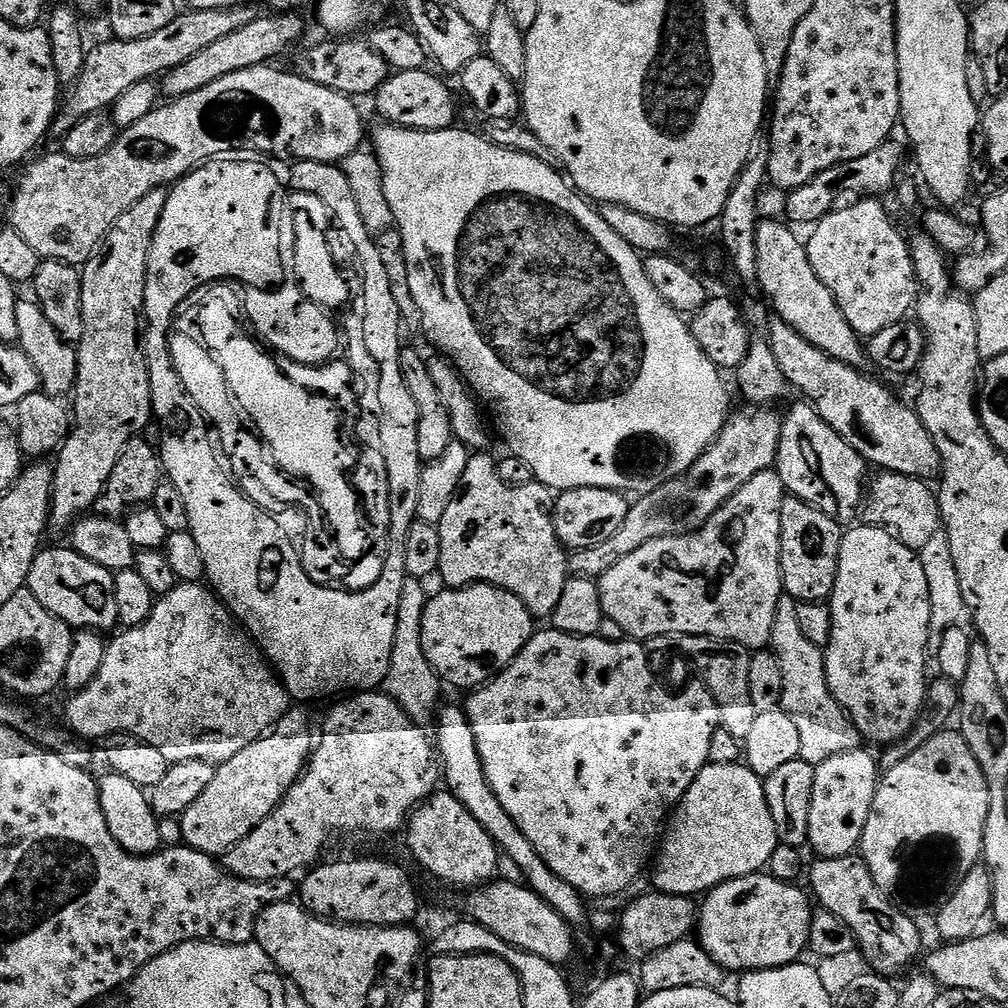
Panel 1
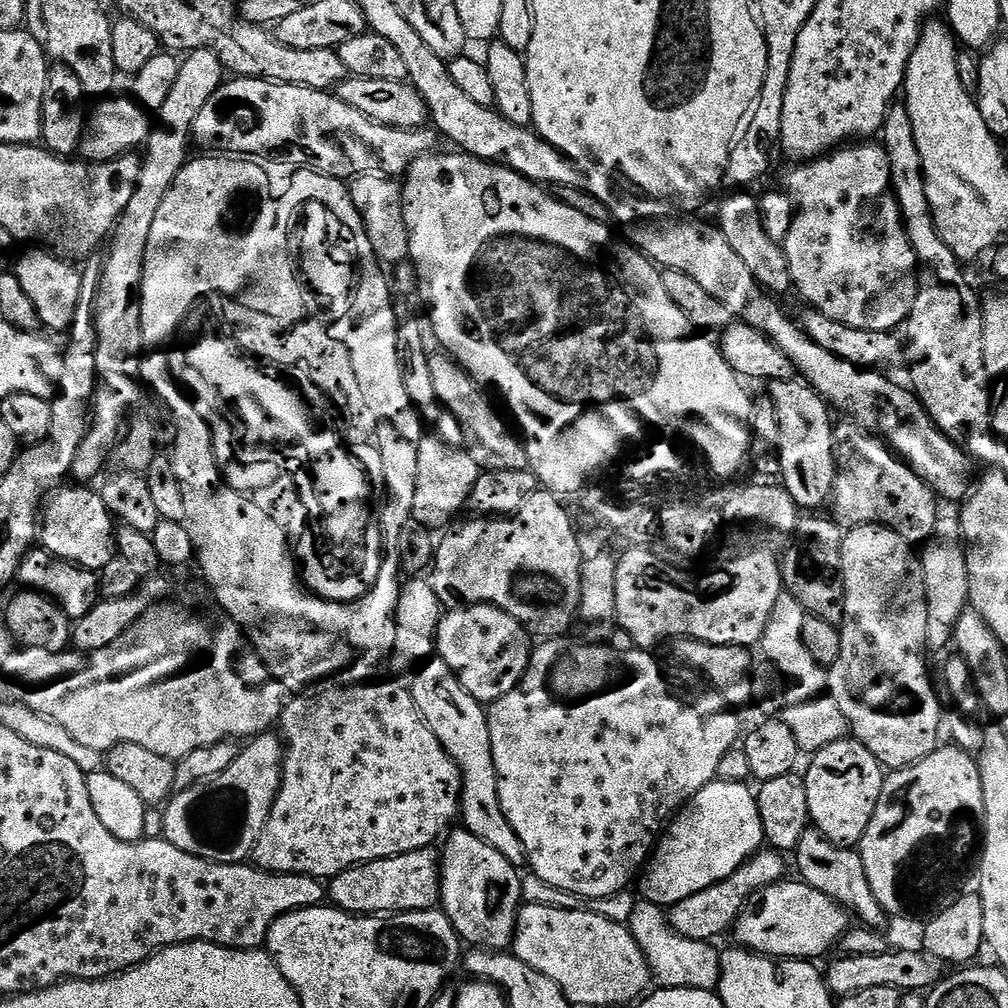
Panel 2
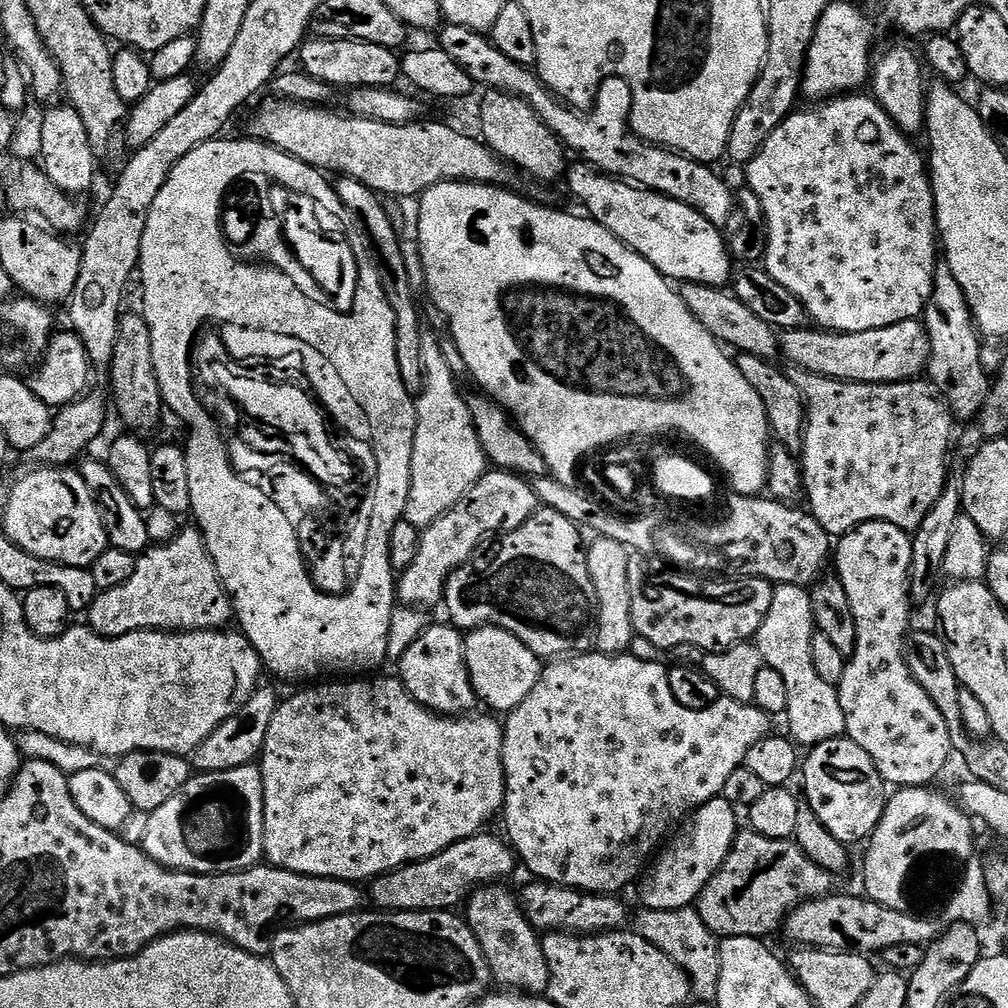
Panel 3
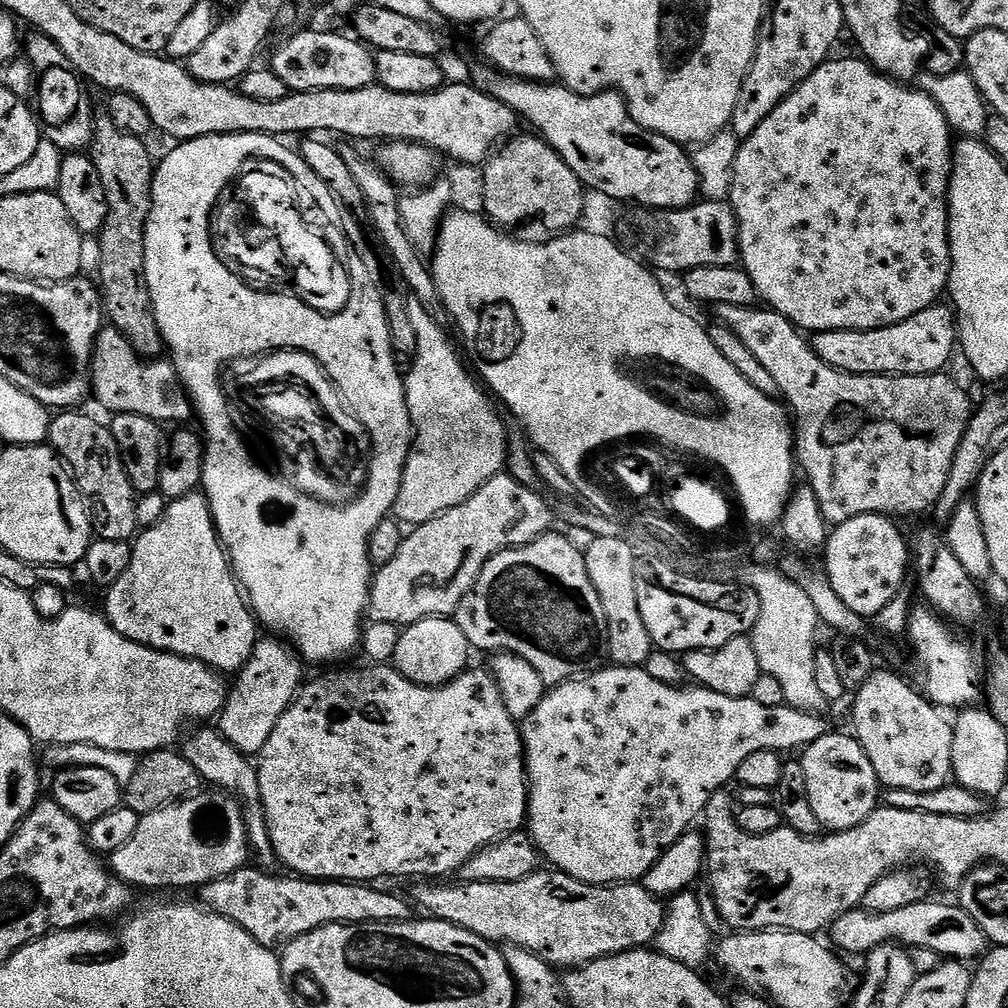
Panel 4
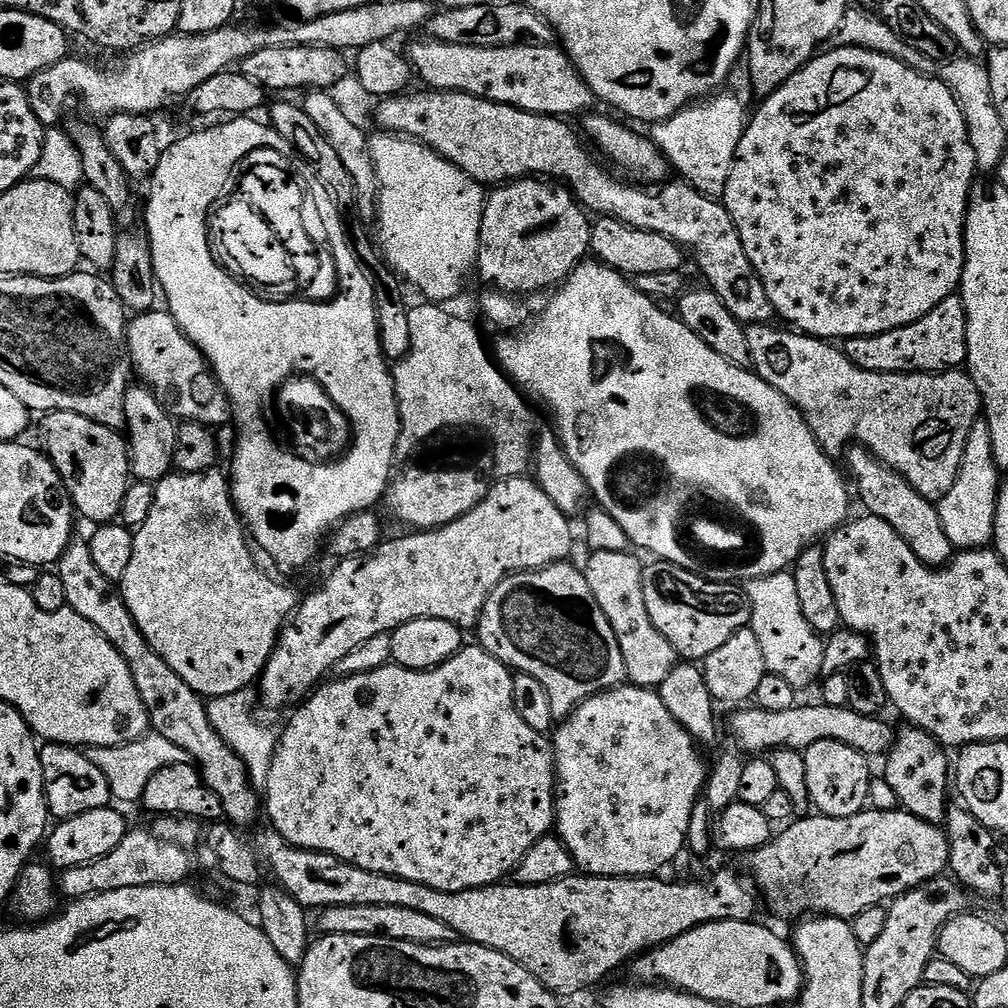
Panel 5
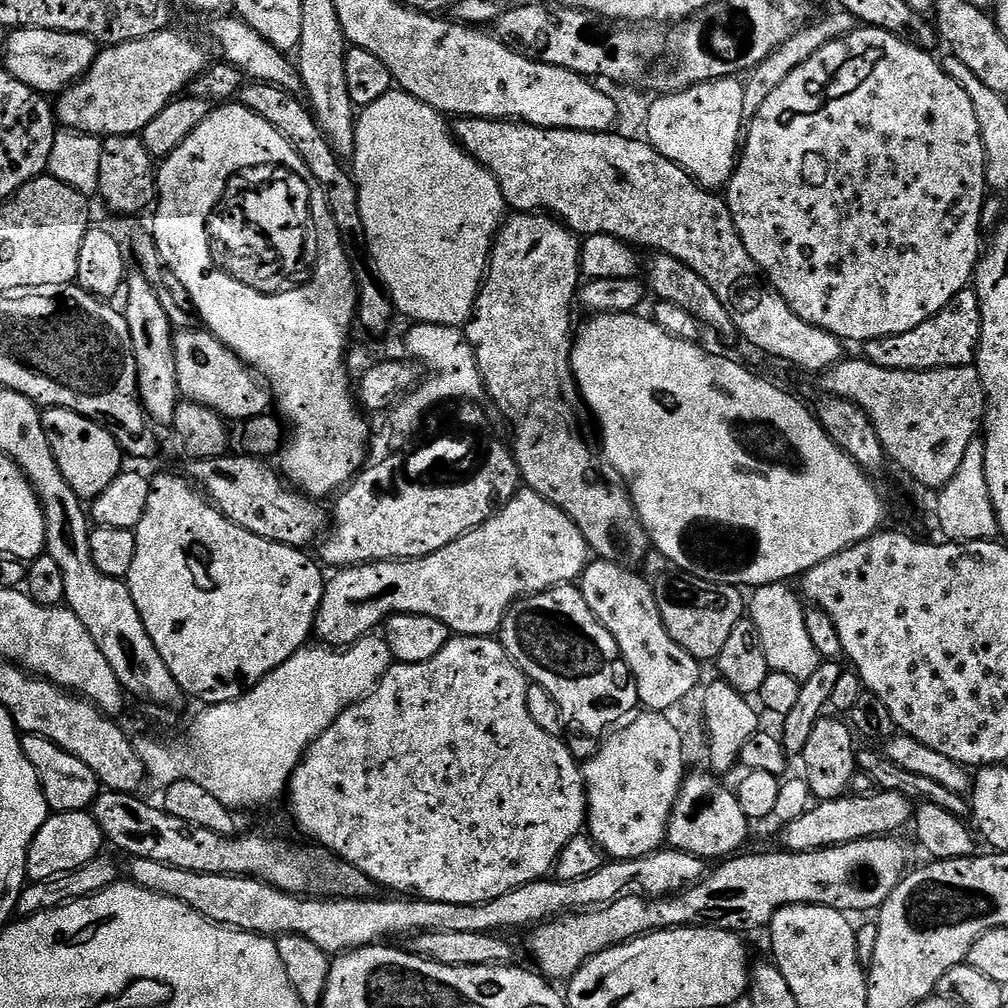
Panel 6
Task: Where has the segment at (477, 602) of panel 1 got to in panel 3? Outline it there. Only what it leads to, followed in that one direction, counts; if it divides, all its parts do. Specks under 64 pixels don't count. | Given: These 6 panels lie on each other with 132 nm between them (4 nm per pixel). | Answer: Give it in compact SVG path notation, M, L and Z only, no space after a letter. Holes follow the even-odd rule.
M501 628L471 629L464 636L464 653L477 701L496 714L513 712L522 702L526 702L526 694L534 690L542 671L541 657L536 656L526 642Z

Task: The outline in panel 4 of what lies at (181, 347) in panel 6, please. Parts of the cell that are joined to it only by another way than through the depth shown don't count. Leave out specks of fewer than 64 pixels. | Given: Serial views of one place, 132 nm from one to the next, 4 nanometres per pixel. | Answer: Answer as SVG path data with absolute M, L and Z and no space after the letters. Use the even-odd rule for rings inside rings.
M109 324L101 328L94 352L97 359L92 364L92 392L109 412L136 413L160 424L193 419L191 399L169 361L141 359L123 334Z

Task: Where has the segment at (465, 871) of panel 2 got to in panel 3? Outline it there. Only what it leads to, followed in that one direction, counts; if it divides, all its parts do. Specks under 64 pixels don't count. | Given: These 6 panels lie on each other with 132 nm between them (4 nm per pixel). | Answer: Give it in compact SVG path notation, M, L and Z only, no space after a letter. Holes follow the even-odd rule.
M500 882L485 884L469 895L466 901L468 928L474 938L478 938L478 946L492 969L492 979L497 985L508 990L523 990L528 994L547 993L548 963L541 937L524 915L517 893L504 886Z

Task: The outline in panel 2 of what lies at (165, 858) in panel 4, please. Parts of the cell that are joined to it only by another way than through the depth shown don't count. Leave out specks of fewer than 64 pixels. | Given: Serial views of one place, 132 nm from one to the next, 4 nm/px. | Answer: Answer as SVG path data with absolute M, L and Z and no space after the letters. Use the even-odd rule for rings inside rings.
M269 730L251 737L241 747L238 758L234 758L234 762L230 762L230 770L226 770L221 776L216 777L211 787L208 784L199 784L190 790L176 792L173 795L162 812L163 839L178 846L178 850L186 850L186 854L194 854L198 858L209 860L215 864L245 863L256 848L258 838L270 818L270 810L280 792L280 779L284 773L283 762L282 740L275 731Z

